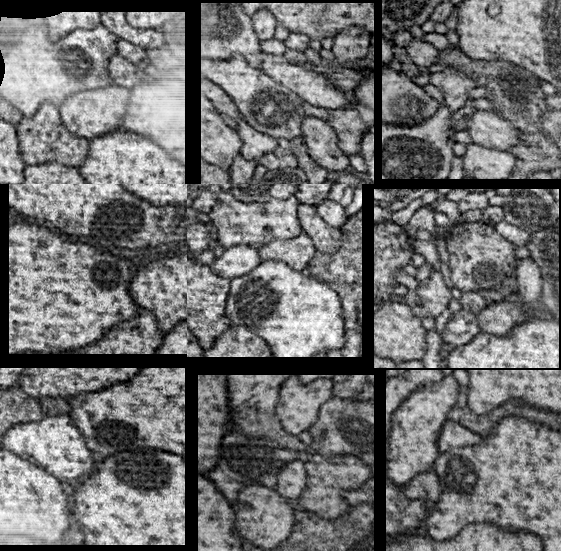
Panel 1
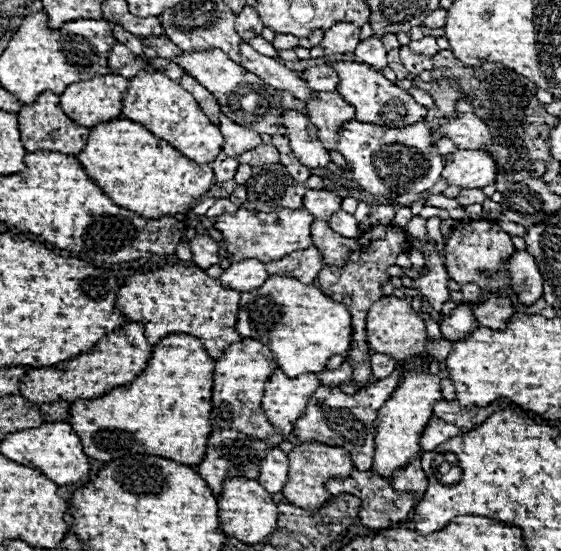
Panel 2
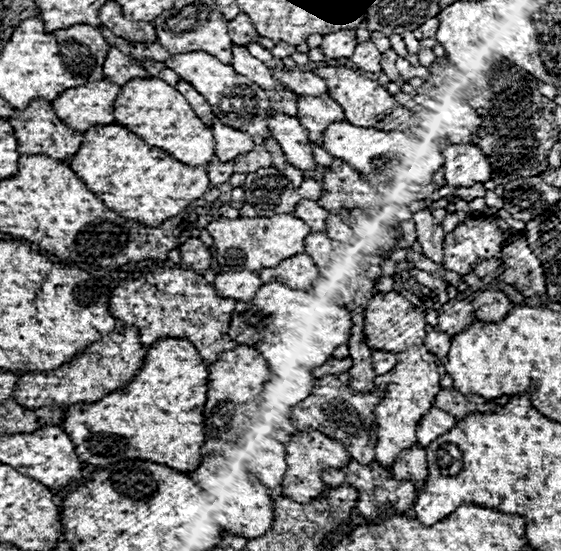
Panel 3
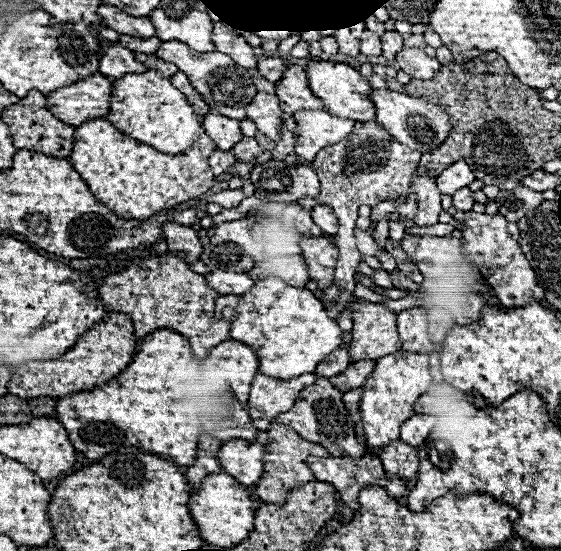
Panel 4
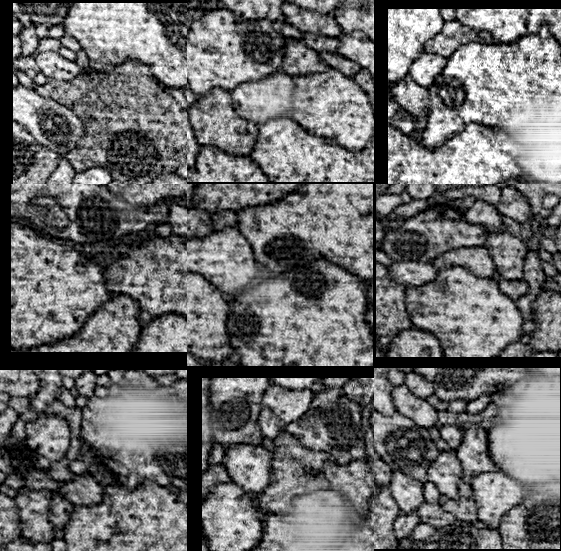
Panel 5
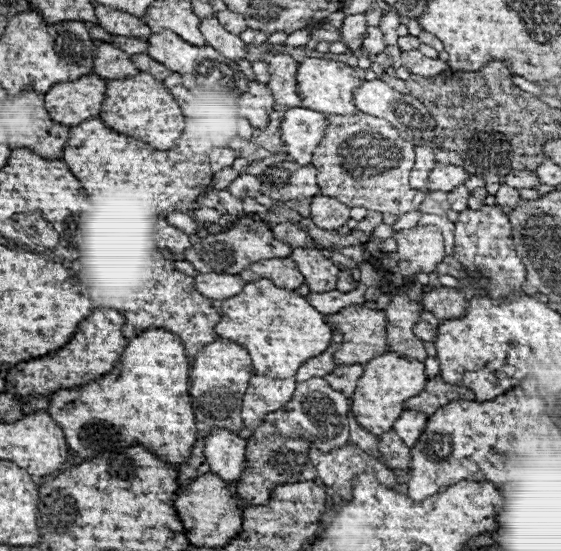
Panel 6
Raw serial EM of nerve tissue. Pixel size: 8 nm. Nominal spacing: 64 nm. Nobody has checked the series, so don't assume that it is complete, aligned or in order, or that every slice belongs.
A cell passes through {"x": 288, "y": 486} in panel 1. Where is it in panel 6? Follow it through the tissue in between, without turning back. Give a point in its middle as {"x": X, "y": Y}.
{"x": 227, "y": 453}

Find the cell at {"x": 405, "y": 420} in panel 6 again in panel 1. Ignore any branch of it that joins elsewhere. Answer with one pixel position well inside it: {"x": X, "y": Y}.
{"x": 455, "y": 437}

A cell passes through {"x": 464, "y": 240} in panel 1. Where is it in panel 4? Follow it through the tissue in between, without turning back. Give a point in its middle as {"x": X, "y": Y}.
{"x": 434, "y": 254}

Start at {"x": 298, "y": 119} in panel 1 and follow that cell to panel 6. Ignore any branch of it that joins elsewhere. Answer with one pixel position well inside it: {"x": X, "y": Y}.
{"x": 206, "y": 74}

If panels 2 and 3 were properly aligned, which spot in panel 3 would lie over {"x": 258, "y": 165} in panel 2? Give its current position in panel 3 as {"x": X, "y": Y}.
{"x": 255, "y": 171}

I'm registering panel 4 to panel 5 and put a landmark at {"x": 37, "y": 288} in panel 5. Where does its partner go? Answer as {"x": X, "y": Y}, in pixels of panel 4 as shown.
{"x": 26, "y": 303}

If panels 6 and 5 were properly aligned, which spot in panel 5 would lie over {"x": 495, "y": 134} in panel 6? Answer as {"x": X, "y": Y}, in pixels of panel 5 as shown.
{"x": 134, "y": 137}

